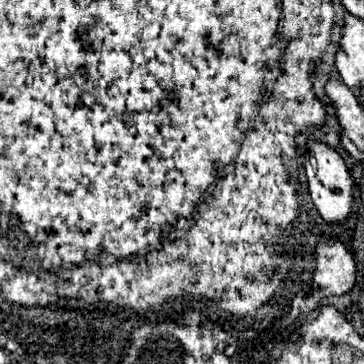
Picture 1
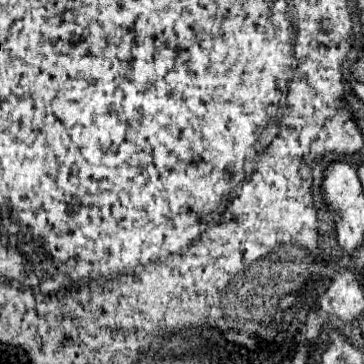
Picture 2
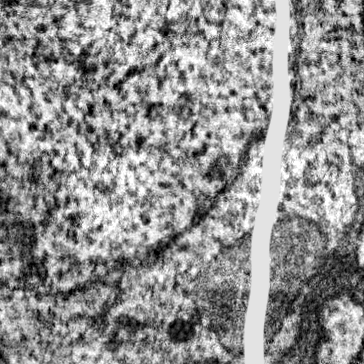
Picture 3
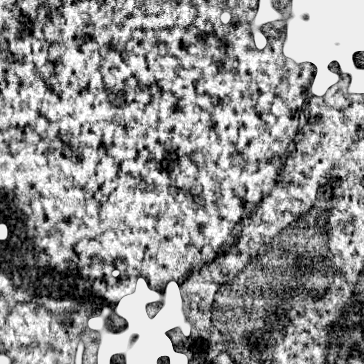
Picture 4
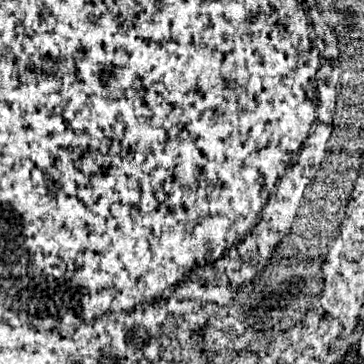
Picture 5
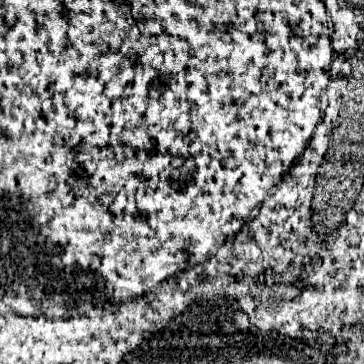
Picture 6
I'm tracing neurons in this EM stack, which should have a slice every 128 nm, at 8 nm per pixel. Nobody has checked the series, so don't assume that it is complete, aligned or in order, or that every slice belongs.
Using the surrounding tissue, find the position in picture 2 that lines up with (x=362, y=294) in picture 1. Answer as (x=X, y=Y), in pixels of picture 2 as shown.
(x=363, y=294)

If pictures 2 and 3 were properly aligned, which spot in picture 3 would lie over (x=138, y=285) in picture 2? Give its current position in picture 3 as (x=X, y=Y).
(x=120, y=270)

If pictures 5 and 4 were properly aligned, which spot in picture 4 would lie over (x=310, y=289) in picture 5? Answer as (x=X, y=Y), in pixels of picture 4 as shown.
(x=324, y=268)

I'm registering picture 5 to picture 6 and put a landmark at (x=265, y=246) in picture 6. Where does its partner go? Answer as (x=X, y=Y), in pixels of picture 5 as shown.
(x=252, y=265)

